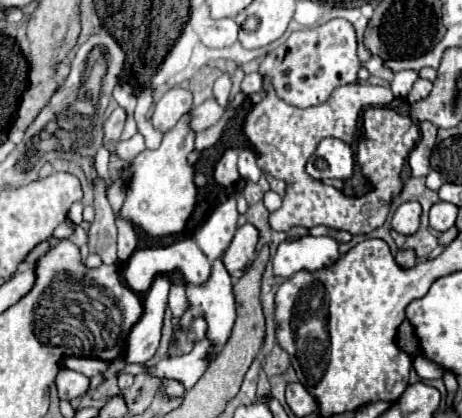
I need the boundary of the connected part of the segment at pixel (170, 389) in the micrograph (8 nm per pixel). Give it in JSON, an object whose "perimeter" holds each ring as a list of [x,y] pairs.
{"perimeter":[[[162,379],[162,389],[164,389],[164,395],[168,399],[176,399],[176,397],[182,397],[186,393],[186,387],[176,379]]]}

